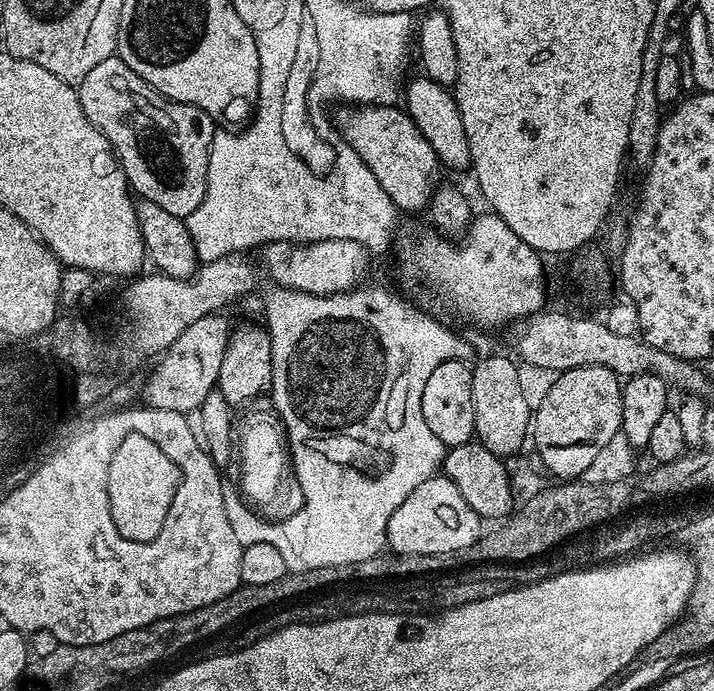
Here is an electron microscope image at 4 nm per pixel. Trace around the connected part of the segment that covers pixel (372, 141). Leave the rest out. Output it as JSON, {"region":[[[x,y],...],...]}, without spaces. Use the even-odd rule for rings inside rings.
{"region":[[[365,104],[345,107],[338,120],[340,135],[366,162],[370,174],[378,178],[378,186],[390,194],[394,206],[401,213],[427,209],[432,199],[434,181],[437,179],[438,161],[434,146],[414,126],[407,111],[400,106],[386,104]]]}

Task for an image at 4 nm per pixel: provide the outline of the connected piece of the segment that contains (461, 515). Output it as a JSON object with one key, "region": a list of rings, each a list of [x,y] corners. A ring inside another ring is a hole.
{"region":[[[443,474],[424,480],[394,510],[388,523],[387,547],[398,556],[451,556],[466,550],[482,534],[482,517],[462,498],[458,486]]]}

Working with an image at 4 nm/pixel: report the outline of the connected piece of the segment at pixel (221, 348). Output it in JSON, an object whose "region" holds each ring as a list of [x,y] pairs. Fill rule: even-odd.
{"region":[[[224,314],[198,318],[194,326],[186,326],[186,330],[182,330],[182,334],[159,361],[160,368],[153,370],[152,377],[147,377],[142,393],[147,407],[180,411],[185,414],[199,410],[206,394],[210,394],[217,387],[220,367],[228,349],[229,335],[230,327],[228,328],[228,320]]]}

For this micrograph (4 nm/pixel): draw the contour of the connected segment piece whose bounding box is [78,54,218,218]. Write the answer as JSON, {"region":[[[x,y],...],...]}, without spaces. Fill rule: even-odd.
{"region":[[[116,54],[98,62],[82,78],[78,91],[86,118],[98,125],[114,149],[129,189],[140,200],[154,202],[175,216],[198,213],[198,202],[206,194],[212,136],[218,131],[212,116],[198,106],[167,100]],[[100,92],[104,92],[101,100]]]}

